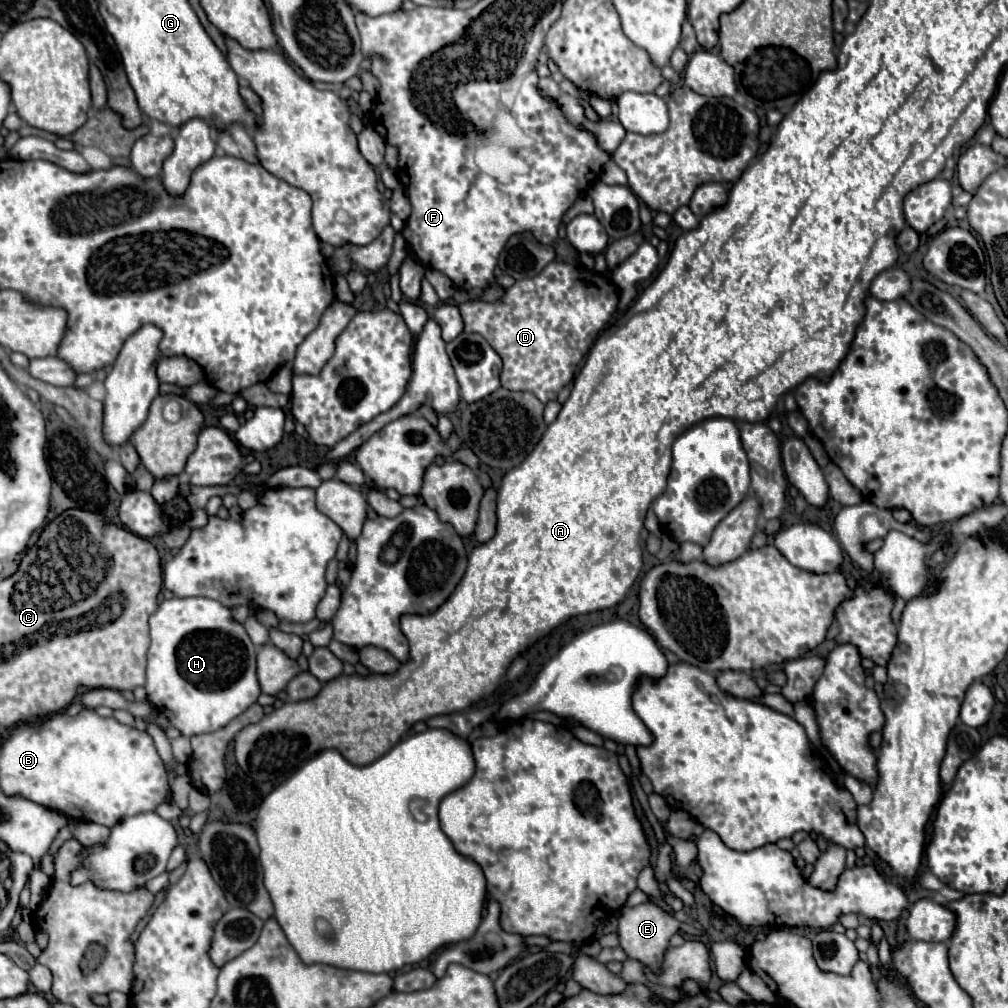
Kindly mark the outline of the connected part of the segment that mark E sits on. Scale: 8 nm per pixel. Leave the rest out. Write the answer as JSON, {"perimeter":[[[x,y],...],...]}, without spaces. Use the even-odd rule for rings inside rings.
{"perimeter":[[[646,901],[636,907],[624,907],[618,915],[618,937],[620,947],[628,953],[630,959],[638,959],[642,965],[652,967],[658,971],[664,951],[668,949],[668,939],[682,927],[680,921],[676,921],[672,915],[668,915],[664,909],[660,909],[656,903]]]}

